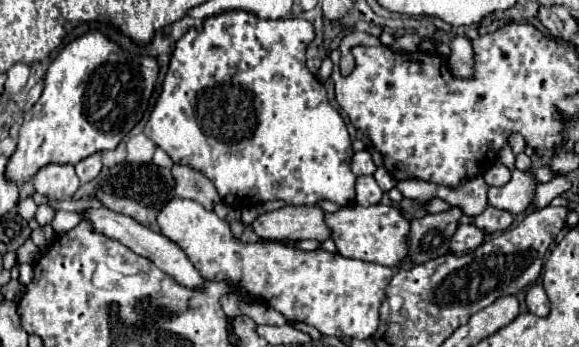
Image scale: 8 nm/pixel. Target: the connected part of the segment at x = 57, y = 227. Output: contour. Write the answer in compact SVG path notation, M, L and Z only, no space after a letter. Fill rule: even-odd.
M57 211L57 215L55 215L55 219L53 219L53 231L57 233L57 235L63 235L63 233L67 233L69 229L73 229L77 223L81 221L81 215L79 213L67 213L67 211Z

